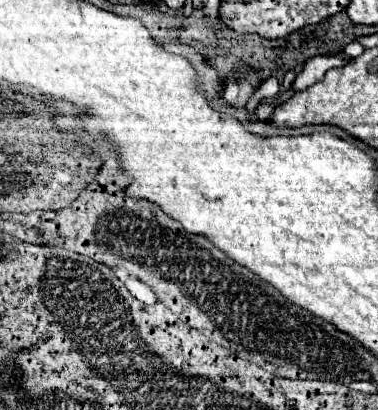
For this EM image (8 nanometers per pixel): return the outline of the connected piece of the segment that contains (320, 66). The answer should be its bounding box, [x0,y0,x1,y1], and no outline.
[293,53,353,91]

